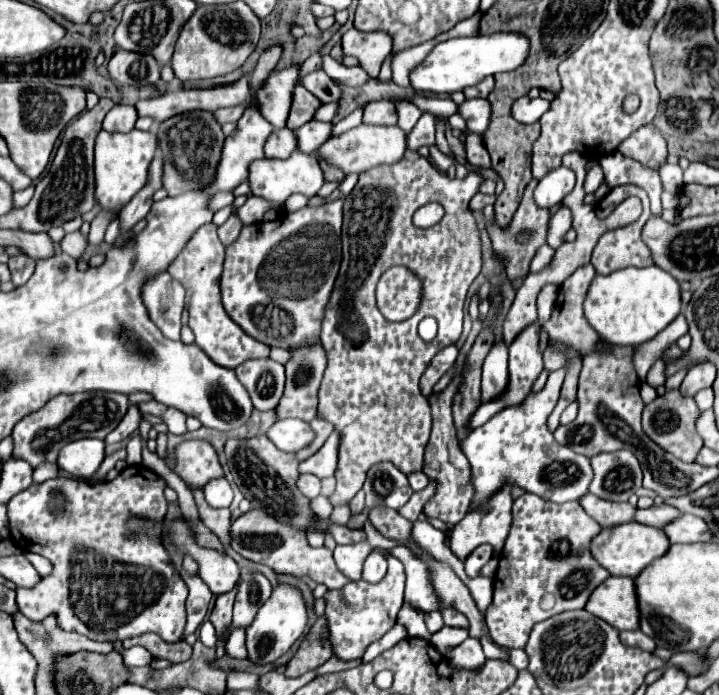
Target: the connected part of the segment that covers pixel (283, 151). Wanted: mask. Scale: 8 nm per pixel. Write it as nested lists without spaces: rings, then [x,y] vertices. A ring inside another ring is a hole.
[[[288,128],[274,130],[264,144],[266,158],[288,158],[294,150],[296,150],[296,138],[294,132]]]

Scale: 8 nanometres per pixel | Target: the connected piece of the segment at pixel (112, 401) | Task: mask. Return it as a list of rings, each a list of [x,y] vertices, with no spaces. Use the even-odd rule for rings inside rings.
[[[82,392],[58,394],[44,408],[28,414],[14,426],[14,456],[28,460],[34,468],[40,462],[56,462],[60,448],[72,440],[98,438],[104,440],[124,418],[128,410],[128,396],[116,392]]]

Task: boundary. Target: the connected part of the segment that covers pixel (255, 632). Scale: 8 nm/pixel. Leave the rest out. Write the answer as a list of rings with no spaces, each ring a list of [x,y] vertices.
[[[280,584],[278,588],[274,588],[272,596],[262,604],[254,622],[246,630],[248,660],[254,664],[260,664],[260,666],[274,664],[304,634],[306,620],[308,620],[308,610],[306,610],[302,594],[296,588],[290,588],[286,584]]]

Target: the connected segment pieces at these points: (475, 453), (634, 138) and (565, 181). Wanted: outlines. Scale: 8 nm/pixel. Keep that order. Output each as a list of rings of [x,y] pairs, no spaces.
[[[564,370],[550,372],[542,390],[530,392],[518,406],[500,410],[460,442],[460,450],[470,462],[470,476],[474,486],[474,496],[468,512],[480,510],[490,500],[490,496],[494,496],[494,492],[506,484],[516,484],[526,492],[558,504],[580,500],[588,492],[592,482],[590,460],[562,444],[556,444],[552,432],[546,426],[546,418],[558,402],[563,381]]]
[[[650,124],[642,126],[630,138],[626,138],[618,146],[618,152],[652,170],[660,170],[660,166],[666,164],[666,156],[668,156],[664,138]]]
[[[560,166],[554,168],[552,172],[548,172],[542,182],[538,182],[536,190],[534,190],[534,200],[540,208],[552,208],[558,206],[562,202],[562,198],[566,194],[570,194],[570,190],[574,188],[576,176],[572,170]]]

